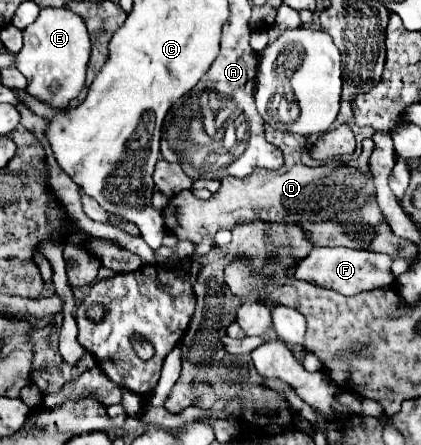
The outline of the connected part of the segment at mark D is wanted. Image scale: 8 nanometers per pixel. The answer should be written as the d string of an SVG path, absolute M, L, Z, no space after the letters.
M285 151L285 165L281 169L255 169L243 179L223 177L219 193L215 193L207 201L197 199L191 191L181 191L173 195L163 209L163 221L167 231L173 233L177 239L189 239L193 243L199 243L205 235L215 235L219 229L233 229L251 221L277 221L293 225L293 221L301 219L333 219L341 209L349 207L351 203L357 209L369 197L375 195L373 175L367 167L361 167L361 171L355 167L351 169L353 197L349 193L349 185L345 185L341 177L349 177L347 167L341 165L341 161L327 161L325 165L305 169L301 157L297 157L297 151Z

